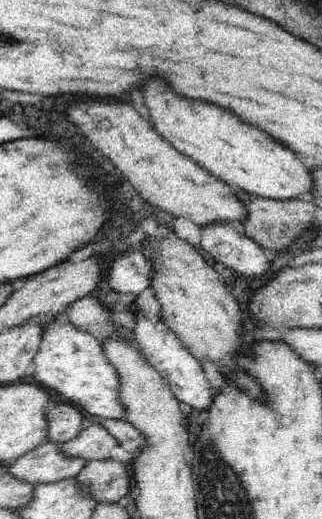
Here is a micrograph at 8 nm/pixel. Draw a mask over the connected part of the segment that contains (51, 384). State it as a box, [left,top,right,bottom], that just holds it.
[31,316,124,420]

